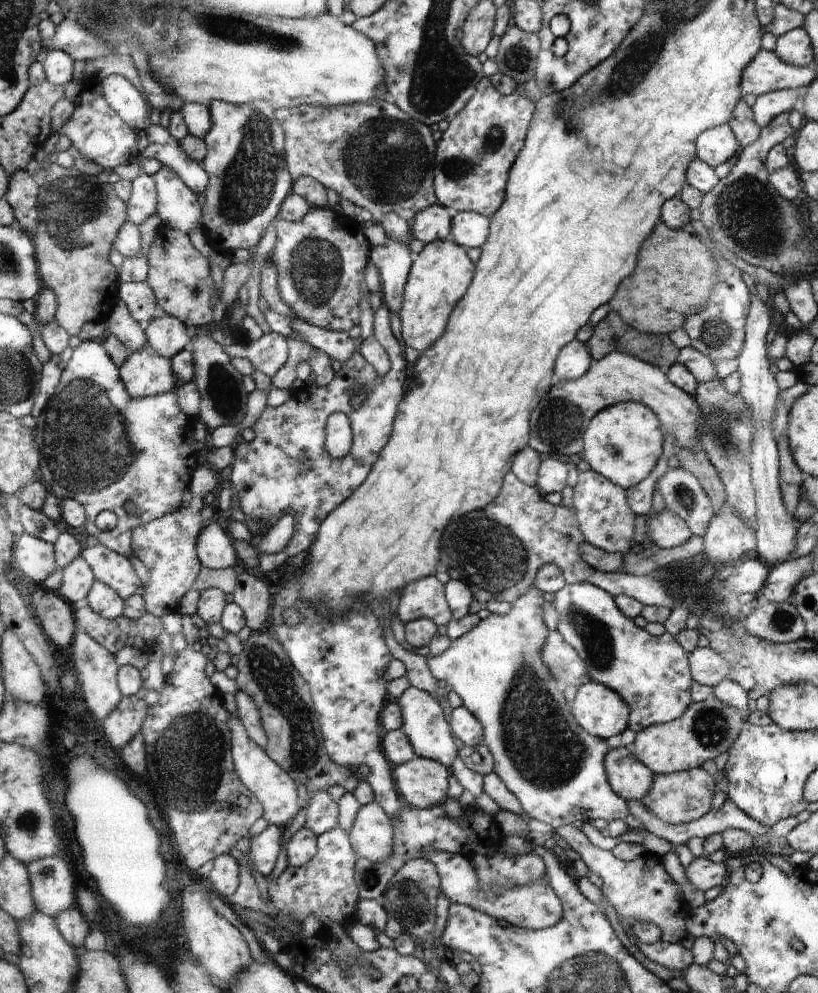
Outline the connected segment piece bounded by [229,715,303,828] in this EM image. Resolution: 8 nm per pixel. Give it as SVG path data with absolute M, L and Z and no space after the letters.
M232 715L229 725L233 732L233 755L238 772L242 777L242 784L245 784L245 787L249 788L250 792L253 792L261 802L264 810L262 817L268 820L270 825L286 828L303 806L298 800L298 784L266 754L265 749L260 748L248 736L240 716Z

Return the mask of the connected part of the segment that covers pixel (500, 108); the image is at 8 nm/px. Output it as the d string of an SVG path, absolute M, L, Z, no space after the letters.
M491 77L481 80L477 92L467 106L449 119L448 128L437 142L436 164L434 164L434 186L437 202L452 212L472 211L491 217L501 208L509 170L523 147L524 139L533 120L535 104L521 90L512 94L502 93L495 87Z

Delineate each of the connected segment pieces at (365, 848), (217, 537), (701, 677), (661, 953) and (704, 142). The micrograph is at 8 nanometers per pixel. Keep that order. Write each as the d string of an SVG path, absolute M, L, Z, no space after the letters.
M378 801L362 806L347 832L358 858L380 862L393 856L393 821Z
M218 522L204 527L198 539L198 552L204 567L227 569L238 564L235 541Z
M696 647L689 655L689 667L693 680L714 688L731 673L729 662L710 647Z
M632 934L628 937L636 942L643 950L644 956L672 970L686 970L693 963L693 954L690 949L686 949L680 943L665 943L662 939L652 944L645 944L645 942L638 941Z
M727 122L706 130L696 140L697 157L713 169L730 160L740 146L732 131Z

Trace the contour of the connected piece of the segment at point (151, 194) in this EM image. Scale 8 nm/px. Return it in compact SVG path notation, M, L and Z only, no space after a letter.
M144 173L133 183L133 195L129 200L129 220L142 226L148 218L157 214L159 209L157 180L153 175Z

